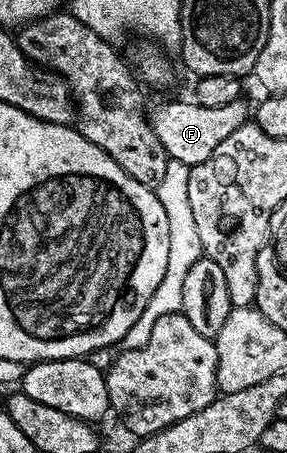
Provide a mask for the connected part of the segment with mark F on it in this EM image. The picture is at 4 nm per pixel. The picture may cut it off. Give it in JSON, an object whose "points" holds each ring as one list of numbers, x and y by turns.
{"points":[[243,97,230,100,230,104,221,104,219,108,202,108,194,100,188,102,164,102,150,110,150,123,154,136,166,148,169,159,173,163,181,162,184,168,191,168,202,164,202,160,210,160,210,156,216,153,218,144,234,132,243,122,249,121,250,106,244,103]]}

